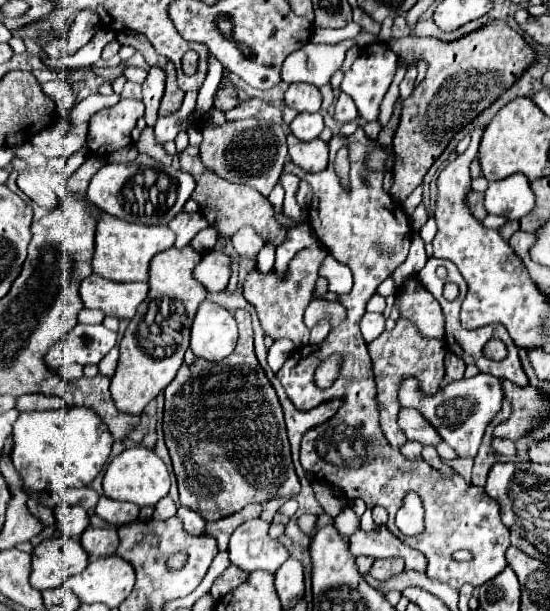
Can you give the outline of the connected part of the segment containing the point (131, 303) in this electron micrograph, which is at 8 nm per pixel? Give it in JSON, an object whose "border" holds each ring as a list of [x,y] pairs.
{"border":[[[88,276],[80,284],[80,298],[86,308],[102,310],[108,316],[130,320],[148,294],[146,282],[110,282],[102,276]]]}

